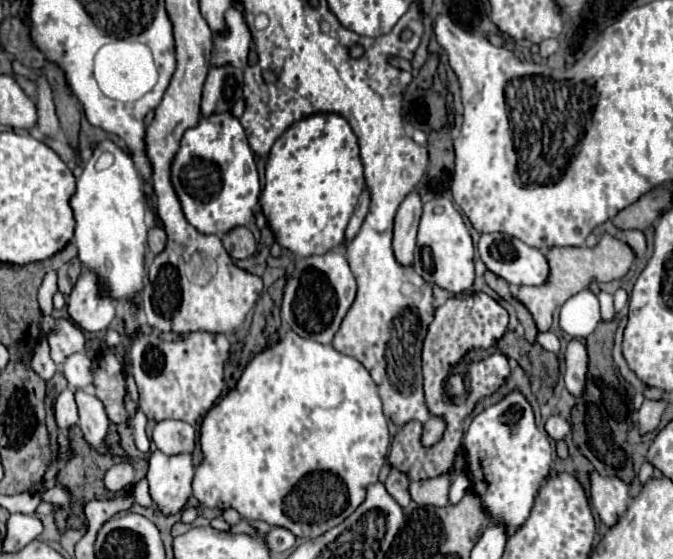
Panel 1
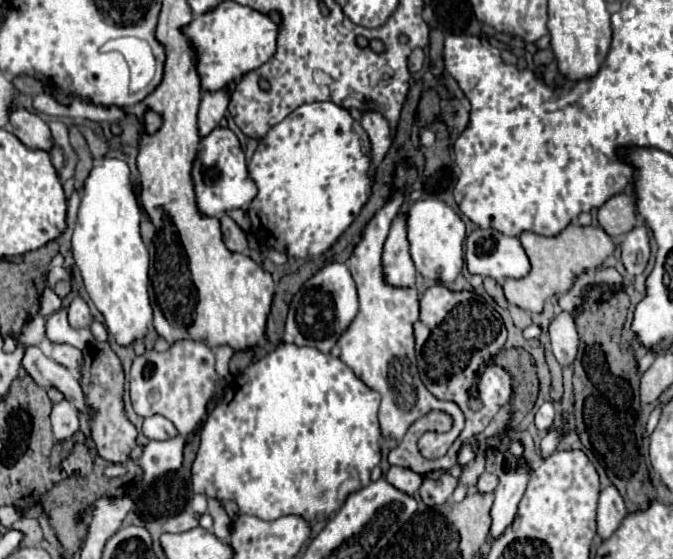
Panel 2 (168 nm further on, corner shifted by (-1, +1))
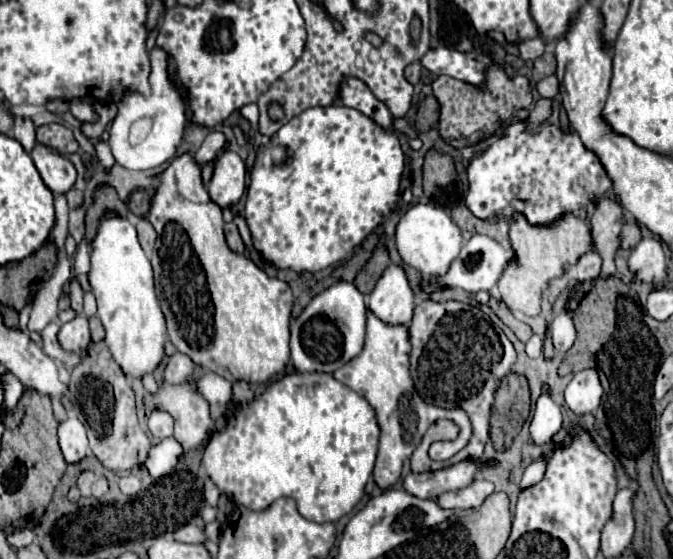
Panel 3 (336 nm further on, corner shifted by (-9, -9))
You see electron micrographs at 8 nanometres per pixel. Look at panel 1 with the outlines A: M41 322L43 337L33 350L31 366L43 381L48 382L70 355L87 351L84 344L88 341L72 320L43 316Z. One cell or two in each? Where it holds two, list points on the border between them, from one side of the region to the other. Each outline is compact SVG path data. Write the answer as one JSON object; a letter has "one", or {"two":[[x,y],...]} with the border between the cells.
{"A":{"two":[[43,336],[48,343],[51,360],[58,367]]}}

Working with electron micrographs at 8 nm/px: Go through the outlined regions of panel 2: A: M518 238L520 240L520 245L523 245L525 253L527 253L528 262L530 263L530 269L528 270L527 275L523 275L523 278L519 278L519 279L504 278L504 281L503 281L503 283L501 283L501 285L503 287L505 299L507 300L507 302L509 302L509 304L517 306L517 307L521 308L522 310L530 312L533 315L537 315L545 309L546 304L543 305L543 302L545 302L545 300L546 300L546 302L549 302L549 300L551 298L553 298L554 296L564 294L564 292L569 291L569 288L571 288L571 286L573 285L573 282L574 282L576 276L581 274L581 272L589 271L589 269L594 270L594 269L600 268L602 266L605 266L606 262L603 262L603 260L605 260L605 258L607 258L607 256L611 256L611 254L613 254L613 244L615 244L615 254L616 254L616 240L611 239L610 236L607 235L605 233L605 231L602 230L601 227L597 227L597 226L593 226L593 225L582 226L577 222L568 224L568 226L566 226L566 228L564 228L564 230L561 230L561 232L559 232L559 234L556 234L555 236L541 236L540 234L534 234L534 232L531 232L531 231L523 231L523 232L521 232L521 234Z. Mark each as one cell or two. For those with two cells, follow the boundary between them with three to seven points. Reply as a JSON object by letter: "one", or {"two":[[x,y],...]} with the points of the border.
{"A":"one"}

